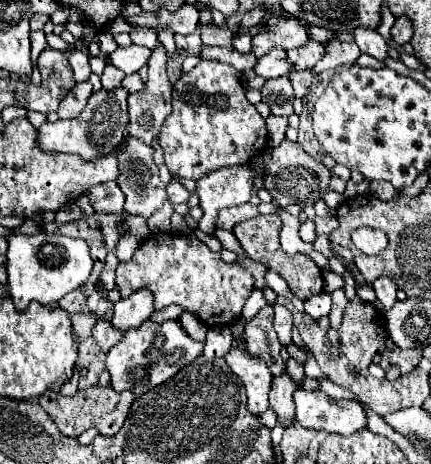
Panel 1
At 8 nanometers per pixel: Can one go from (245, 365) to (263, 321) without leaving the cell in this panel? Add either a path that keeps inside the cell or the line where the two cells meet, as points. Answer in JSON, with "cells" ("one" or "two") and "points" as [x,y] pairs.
{"cells":"two","points":[[244,343],[247,354],[253,358],[260,358],[265,362],[274,377]]}

